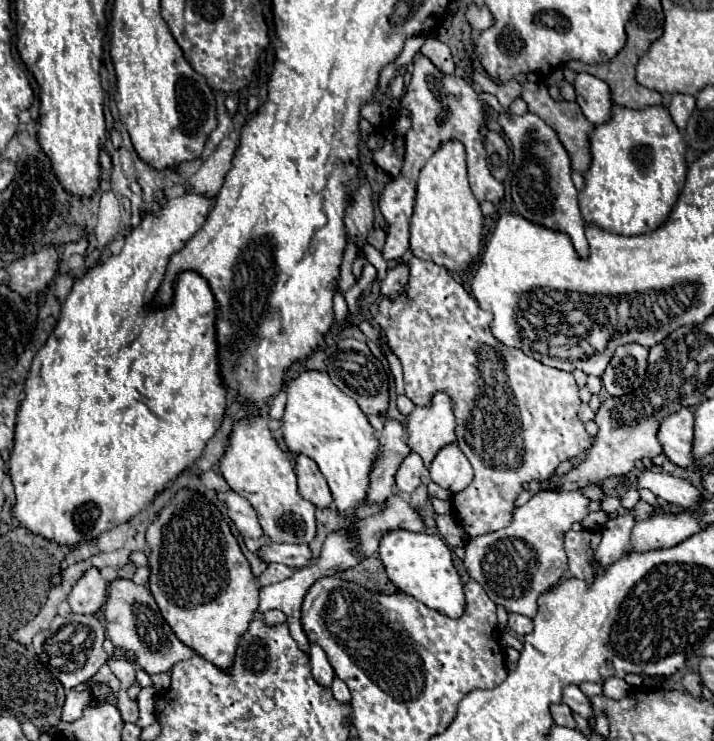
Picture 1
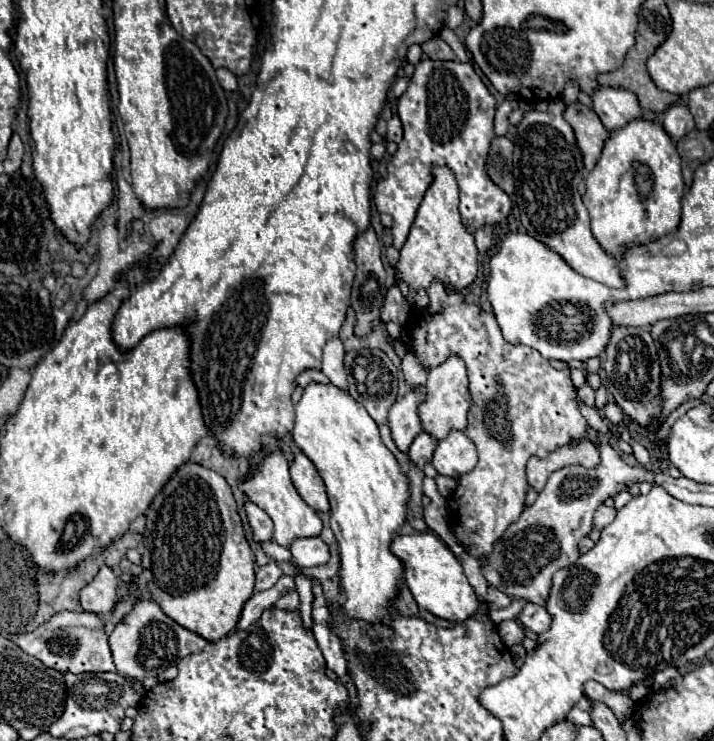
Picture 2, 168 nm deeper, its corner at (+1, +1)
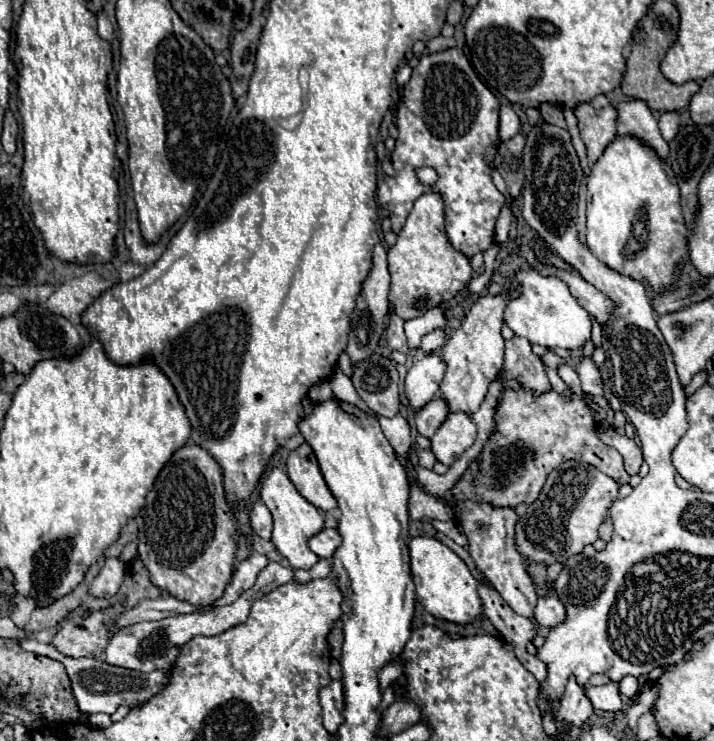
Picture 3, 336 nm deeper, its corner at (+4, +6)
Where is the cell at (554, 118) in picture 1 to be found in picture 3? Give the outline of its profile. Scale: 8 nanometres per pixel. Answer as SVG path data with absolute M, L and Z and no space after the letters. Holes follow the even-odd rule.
M584 102L574 108L574 114L578 118L580 138L588 150L588 162L594 164L604 148L616 138L616 110L614 106L606 106L602 112Z

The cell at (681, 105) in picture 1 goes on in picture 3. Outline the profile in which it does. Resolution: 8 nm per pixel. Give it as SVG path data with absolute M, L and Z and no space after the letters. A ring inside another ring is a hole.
M664 112L658 120L658 126L660 126L660 132L662 132L664 140L670 142L678 134L678 128L680 128L678 112Z

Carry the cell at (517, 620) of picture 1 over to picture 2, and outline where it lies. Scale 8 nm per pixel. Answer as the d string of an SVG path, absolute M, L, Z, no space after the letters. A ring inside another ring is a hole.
M527 603L519 615L519 621L525 629L531 629L535 633L543 633L551 627L551 615L545 609L545 605L537 603Z

